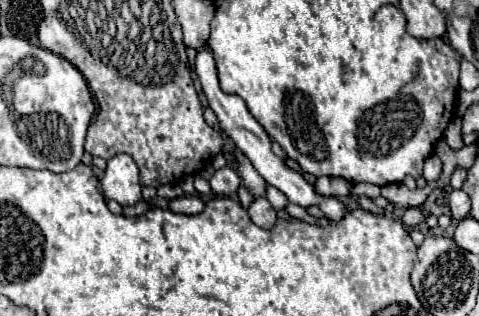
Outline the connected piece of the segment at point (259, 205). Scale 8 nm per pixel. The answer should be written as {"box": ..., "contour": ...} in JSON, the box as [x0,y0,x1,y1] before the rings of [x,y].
{"box":[247,198,277,230],"contour":[[[255,198],[253,204],[247,208],[253,224],[257,224],[259,228],[271,230],[277,222],[277,210],[265,200],[265,198]]]}

